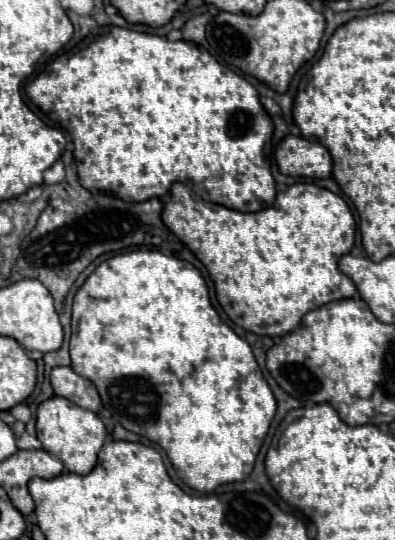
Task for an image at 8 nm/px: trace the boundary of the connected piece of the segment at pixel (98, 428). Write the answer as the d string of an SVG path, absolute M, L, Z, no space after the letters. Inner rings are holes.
M50 397L38 405L36 435L42 443L42 449L58 457L68 471L84 475L96 465L96 455L106 439L106 427L96 413L82 409L64 397Z

